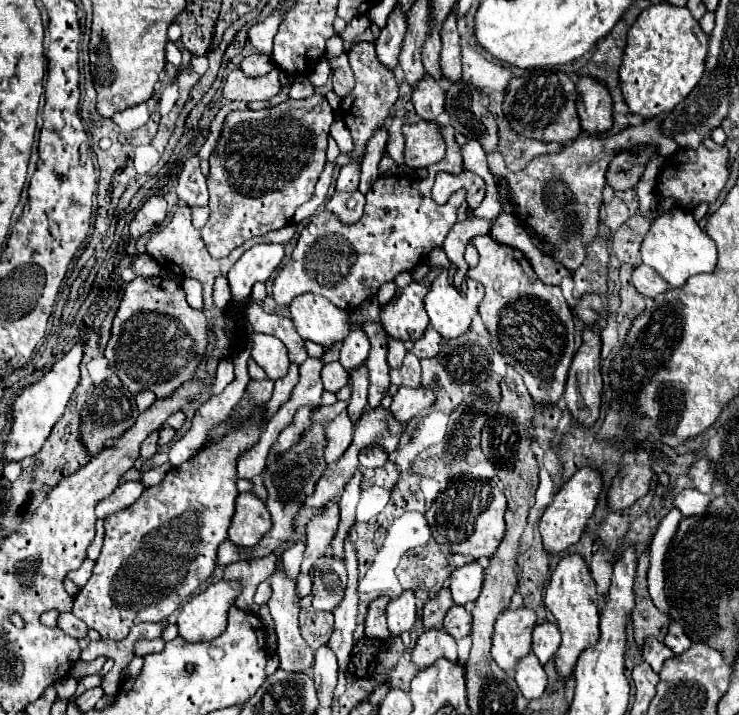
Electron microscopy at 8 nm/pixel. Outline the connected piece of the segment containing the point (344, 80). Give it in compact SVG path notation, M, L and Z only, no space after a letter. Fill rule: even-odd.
M342 54L338 58L328 58L328 60L332 64L332 84L334 84L334 92L340 98L344 98L354 88L354 76L352 76L352 68L350 68L348 56Z

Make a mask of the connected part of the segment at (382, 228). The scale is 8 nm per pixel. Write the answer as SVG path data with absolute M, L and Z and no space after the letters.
M440 126L444 130L444 142L446 142L446 156L444 160L440 160L438 164L432 164L432 168L428 168L428 178L426 180L418 180L418 178L404 178L404 176L388 176L388 178L378 178L376 184L372 184L370 192L366 194L366 208L364 208L364 216L356 222L356 224L343 224L338 217L328 210L314 216L311 223L302 228L300 238L294 246L294 252L290 256L290 260L282 266L282 270L278 272L278 276L274 278L274 300L280 306L290 306L290 302L306 292L312 294L320 294L326 296L334 306L346 310L346 312L354 312L366 298L370 298L372 294L378 292L378 288L384 282L394 280L394 276L398 272L404 270L412 270L424 256L424 260L428 258L430 250L436 246L442 246L446 234L450 232L450 228L456 224L456 214L454 208L458 212L460 204L466 198L464 190L456 190L448 202L444 206L434 204L432 200L432 186L434 186L434 178L438 172L462 172L462 156L460 156L460 146L454 140L454 128L448 126Z

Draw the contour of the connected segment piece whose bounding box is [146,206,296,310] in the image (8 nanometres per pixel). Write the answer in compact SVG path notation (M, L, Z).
M180 206L180 208L176 210L176 214L172 216L170 224L168 224L164 230L160 230L158 234L152 234L152 238L150 238L148 244L146 244L146 252L148 252L162 268L172 270L176 276L182 276L182 278L196 278L196 280L204 286L204 308L210 310L210 308L214 306L214 302L212 302L212 284L214 284L214 280L216 280L218 276L226 276L228 270L230 270L230 266L232 266L248 248L252 248L252 246L258 244L258 242L288 244L290 238L294 236L294 228L296 228L296 226L294 226L294 222L292 222L292 224L280 228L280 230L268 232L268 234L264 234L264 236L250 238L250 240L246 240L240 248L236 248L230 256L226 256L226 258L222 258L222 260L216 260L216 258L208 256L208 250L204 248L204 242L202 242L202 238L200 238L200 230L196 230L196 228L192 226L192 222L190 222L190 206Z

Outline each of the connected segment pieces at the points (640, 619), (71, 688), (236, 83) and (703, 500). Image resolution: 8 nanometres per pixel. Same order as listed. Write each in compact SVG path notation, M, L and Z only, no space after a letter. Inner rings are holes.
M650 544L648 550L638 560L638 570L636 570L636 608L632 612L632 624L634 624L634 640L638 646L642 646L648 636L654 636L662 642L666 636L666 624L670 624L670 618L664 612L660 612L648 596L646 570L649 567L649 552Z
M64 678L64 680L58 680L56 684L54 684L54 688L56 688L56 692L58 692L58 696L60 698L72 698L72 694L76 692L76 680L74 678Z
M276 68L262 78L250 78L242 70L232 70L226 78L220 100L216 100L216 102L270 100L278 92L280 92L280 82L278 82L278 70Z
M686 488L674 496L672 504L682 512L682 516L694 516L704 512L710 502L712 502L712 496L702 494L696 488Z

